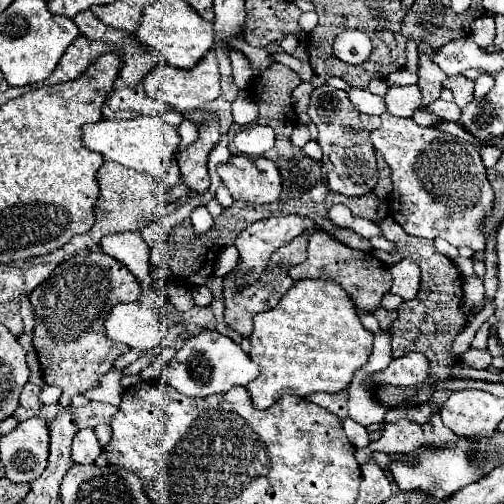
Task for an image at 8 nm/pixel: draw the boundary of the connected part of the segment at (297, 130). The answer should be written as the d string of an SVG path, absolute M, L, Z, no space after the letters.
M294 125L294 129L291 135L291 141L298 147L304 147L308 141L311 140L308 127L306 125Z

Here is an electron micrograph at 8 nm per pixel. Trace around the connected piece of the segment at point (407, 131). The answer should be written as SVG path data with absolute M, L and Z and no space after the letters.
M390 113L380 115L380 119L382 125L370 131L370 141L376 153L384 157L384 161L392 171L392 191L386 199L390 217L398 221L408 235L416 235L424 239L442 237L454 247L472 247L476 251L484 249L484 237L480 235L478 223L492 209L494 193L486 179L486 169L482 165L480 151L462 139L458 139L456 143L454 139L446 137L442 131L420 127L414 123L414 119L400 119L400 117L392 117Z

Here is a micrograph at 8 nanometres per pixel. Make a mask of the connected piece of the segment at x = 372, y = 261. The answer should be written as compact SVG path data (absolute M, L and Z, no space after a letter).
M320 231L314 233L308 241L308 259L304 263L292 267L288 271L288 275L294 281L300 281L300 279L336 281L350 295L350 299L356 307L356 315L374 313L374 309L380 307L384 293L388 293L390 285L392 285L392 277L390 277L386 265L382 265L382 261L378 261L372 253L350 249L348 245L342 245L336 237L330 237Z

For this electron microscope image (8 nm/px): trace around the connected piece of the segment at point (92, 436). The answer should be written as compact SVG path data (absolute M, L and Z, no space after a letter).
M90 427L80 429L72 441L72 459L76 463L94 463L100 453L102 449L100 449L94 429Z

